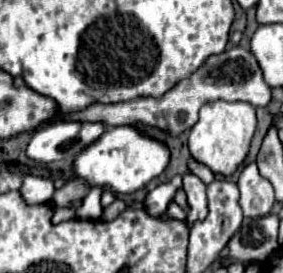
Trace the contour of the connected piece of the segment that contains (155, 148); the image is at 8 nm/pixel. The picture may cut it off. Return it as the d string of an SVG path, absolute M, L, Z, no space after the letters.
M117 125L107 127L103 137L95 139L91 145L85 145L73 157L71 179L83 181L89 189L99 187L101 191L111 191L119 195L131 195L145 185L149 185L155 177L159 177L169 165L171 151L165 141L147 137L135 125Z

